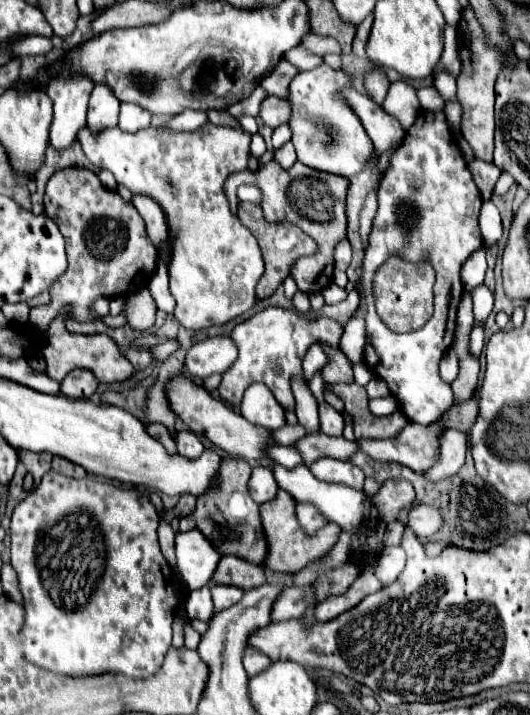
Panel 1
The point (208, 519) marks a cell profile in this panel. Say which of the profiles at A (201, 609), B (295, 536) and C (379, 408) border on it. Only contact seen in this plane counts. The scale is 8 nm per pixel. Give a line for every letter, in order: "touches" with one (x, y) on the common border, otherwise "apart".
A: apart
B: touches (264, 535)
C: apart

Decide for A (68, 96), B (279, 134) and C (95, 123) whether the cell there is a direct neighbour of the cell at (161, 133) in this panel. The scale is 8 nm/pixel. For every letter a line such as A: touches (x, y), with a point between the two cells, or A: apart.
A: touches (78, 133)
B: apart
C: touches (100, 131)

